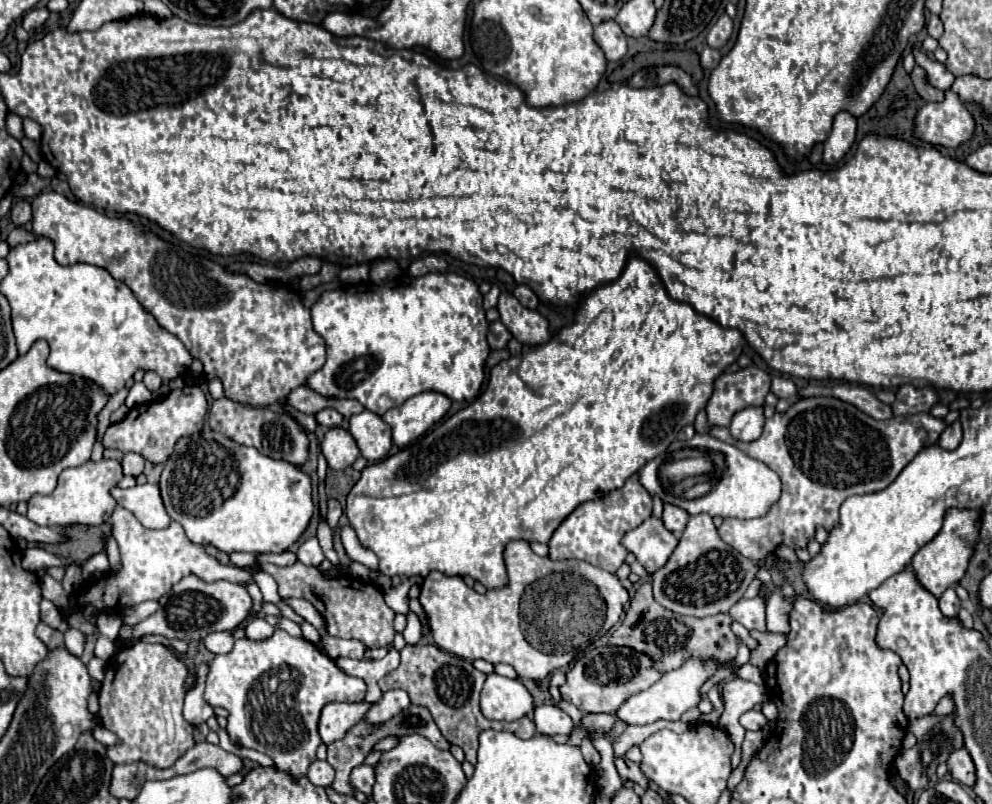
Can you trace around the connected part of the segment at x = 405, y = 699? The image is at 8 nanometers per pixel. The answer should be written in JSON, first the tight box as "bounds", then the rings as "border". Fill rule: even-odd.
{"bounds":[367,689,409,723],"border":[[[391,689],[379,699],[379,703],[375,703],[367,711],[367,719],[369,723],[385,723],[393,715],[397,715],[397,711],[403,711],[407,705],[409,705],[409,695],[403,689]]]}

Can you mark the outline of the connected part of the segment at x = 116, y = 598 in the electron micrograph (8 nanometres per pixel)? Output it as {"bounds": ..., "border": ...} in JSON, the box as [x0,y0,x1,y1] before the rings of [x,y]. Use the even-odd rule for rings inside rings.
{"bounds":[77,507,255,613],"border":[[[115,507],[115,511],[111,513],[111,521],[113,521],[113,537],[119,545],[123,567],[119,573],[113,573],[107,577],[105,589],[101,593],[95,591],[97,589],[95,581],[87,583],[91,589],[77,593],[77,603],[83,607],[95,605],[107,613],[121,611],[125,607],[137,605],[147,599],[159,599],[161,595],[165,595],[165,591],[169,591],[169,587],[173,583],[181,581],[185,575],[191,575],[191,573],[201,579],[209,579],[209,581],[225,579],[225,581],[239,583],[239,585],[255,583],[253,573],[249,569],[221,565],[217,559],[209,557],[201,545],[189,543],[183,527],[177,521],[171,521],[171,525],[167,529],[153,531],[153,529],[143,527],[135,519],[135,515],[129,515],[129,511],[125,511],[121,507]]]}

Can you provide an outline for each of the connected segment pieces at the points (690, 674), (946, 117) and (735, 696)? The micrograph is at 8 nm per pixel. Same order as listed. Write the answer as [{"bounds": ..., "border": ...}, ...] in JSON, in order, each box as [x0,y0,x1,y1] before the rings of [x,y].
[{"bounds":[617,659,717,725],"border":[[[689,659],[685,661],[683,667],[677,671],[665,673],[655,685],[651,685],[647,691],[639,691],[631,695],[619,709],[617,709],[617,719],[627,723],[627,725],[649,725],[659,719],[665,721],[677,721],[687,709],[699,705],[699,687],[717,671],[717,663],[701,663],[699,659]]]},{"bounds":[913,89,973,149],"border":[[[951,89],[945,91],[945,99],[941,103],[921,105],[913,123],[913,137],[951,149],[969,141],[973,133],[973,113]]]},{"bounds":[719,677,769,769],"border":[[[739,677],[733,681],[727,681],[723,685],[721,695],[723,695],[725,711],[719,717],[719,727],[729,733],[731,741],[735,745],[734,753],[731,756],[731,766],[732,769],[735,769],[741,761],[741,745],[743,737],[745,737],[745,729],[739,727],[739,717],[745,711],[765,703],[769,699],[769,695],[763,685],[757,685],[757,683],[739,679]]]}]

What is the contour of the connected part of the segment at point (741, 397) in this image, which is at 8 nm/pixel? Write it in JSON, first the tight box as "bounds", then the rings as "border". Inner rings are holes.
{"bounds":[707,367,771,427],"border":[[[745,367],[737,373],[723,373],[707,403],[711,425],[729,427],[731,417],[745,407],[761,407],[771,387],[771,375],[759,367]]]}

